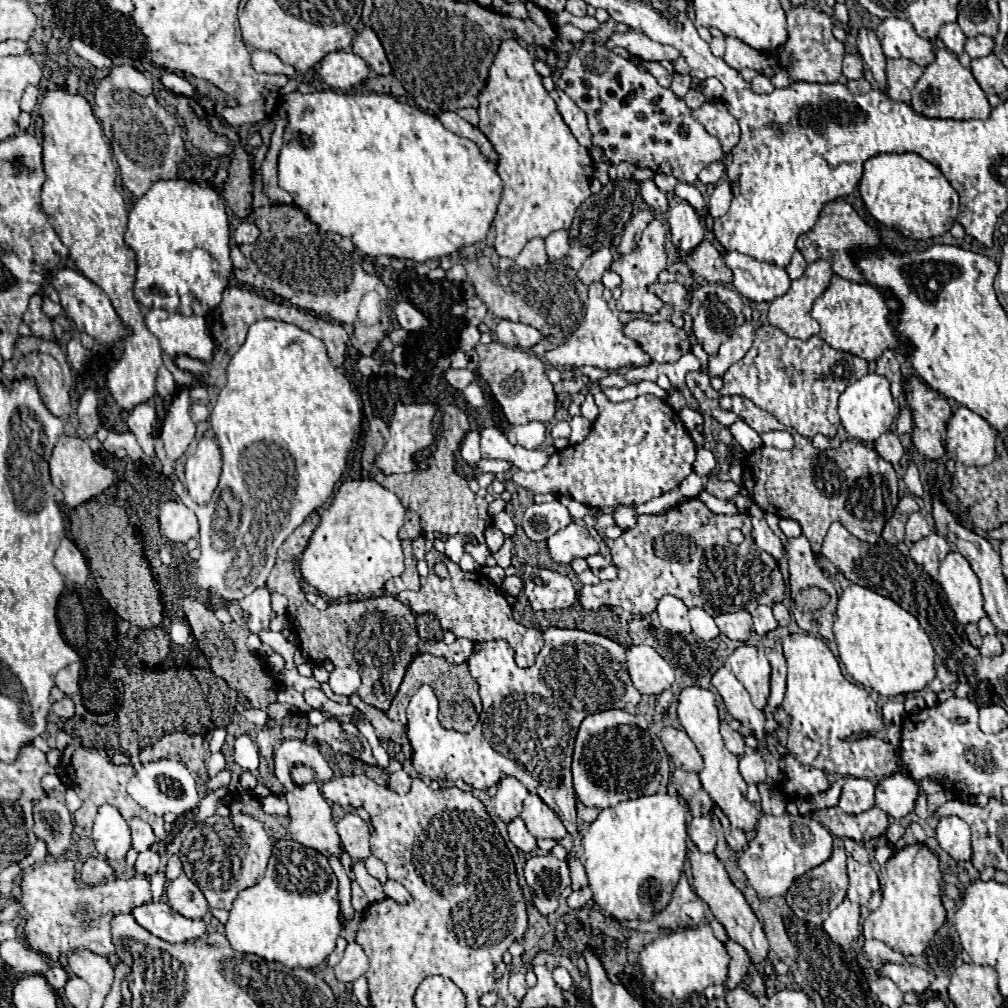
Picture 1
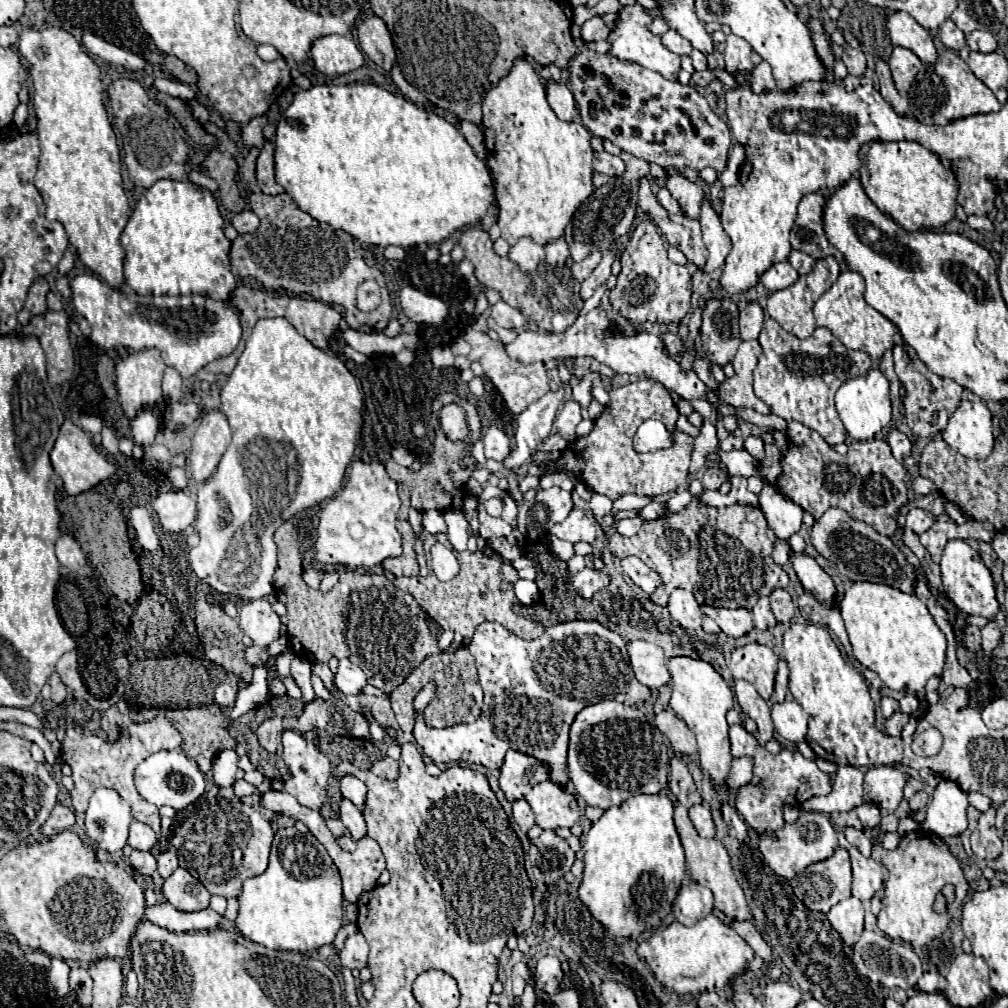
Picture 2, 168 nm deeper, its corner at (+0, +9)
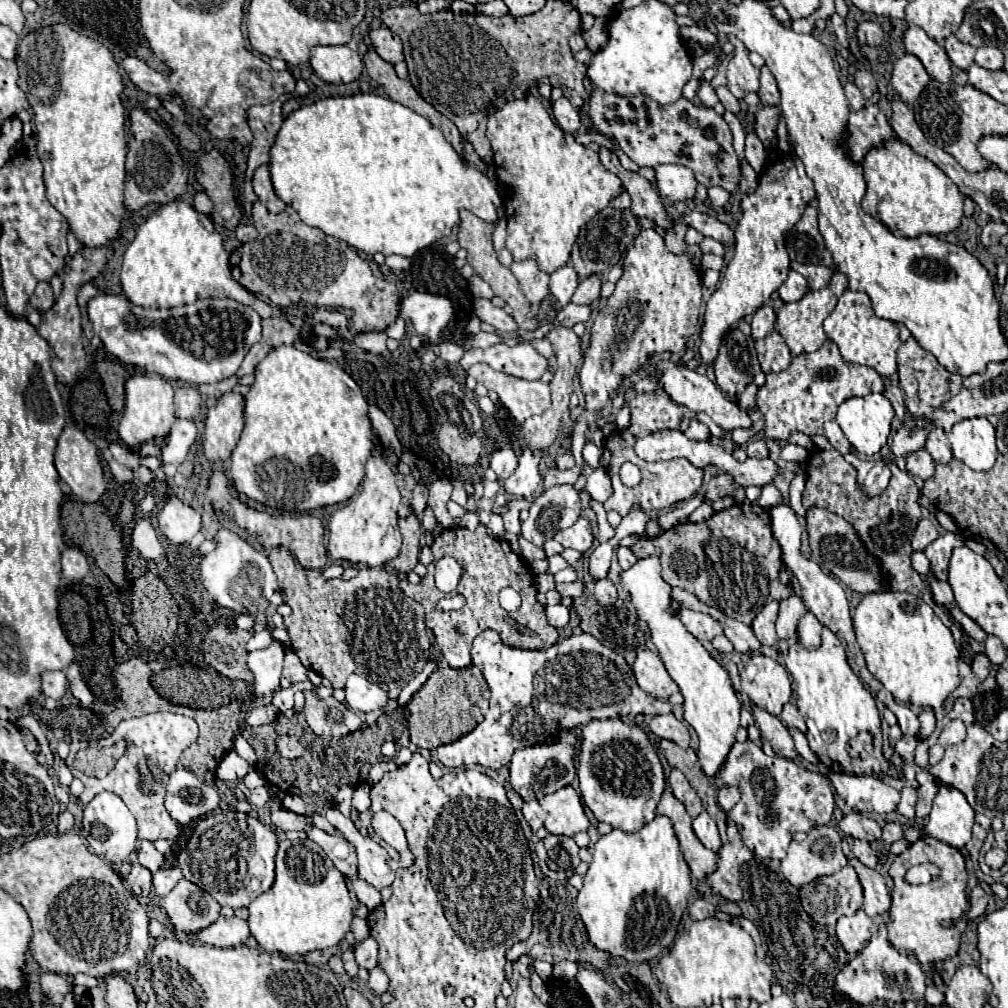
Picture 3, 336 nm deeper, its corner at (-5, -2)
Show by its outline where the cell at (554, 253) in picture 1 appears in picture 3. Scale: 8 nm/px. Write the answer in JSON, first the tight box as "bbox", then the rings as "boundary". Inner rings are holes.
{"bbox":[549,263,579,311],"boundary":[[[567,263],[565,267],[561,267],[555,273],[551,273],[549,295],[551,295],[555,311],[563,309],[571,301],[577,285],[579,285],[579,275],[575,273],[575,269],[573,269],[571,263]]]}

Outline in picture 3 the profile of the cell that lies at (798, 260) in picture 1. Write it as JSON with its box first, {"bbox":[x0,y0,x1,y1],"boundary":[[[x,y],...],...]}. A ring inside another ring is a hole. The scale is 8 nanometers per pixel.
{"bbox":[791,263,833,289],"boundary":[[[791,263],[791,269],[795,269],[797,273],[801,273],[807,281],[811,289],[823,289],[829,285],[833,269],[825,267],[825,265],[801,265],[801,263]]]}

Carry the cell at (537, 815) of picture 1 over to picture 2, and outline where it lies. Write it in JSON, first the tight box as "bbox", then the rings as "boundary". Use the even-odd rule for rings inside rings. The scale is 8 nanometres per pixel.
{"bbox":[526,780,580,830],"boundary":[[[550,780],[536,784],[532,792],[526,796],[526,802],[530,804],[536,816],[536,824],[542,830],[554,830],[560,826],[570,828],[580,818],[576,798],[570,792],[566,792],[566,788],[560,788]]]}

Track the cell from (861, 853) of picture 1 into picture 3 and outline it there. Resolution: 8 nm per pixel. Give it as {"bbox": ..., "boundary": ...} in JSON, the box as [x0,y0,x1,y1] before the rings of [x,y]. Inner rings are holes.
{"bbox":[853,841,877,867],"boundary":[[[855,841],[853,843],[853,853],[855,853],[855,857],[863,863],[863,865],[867,865],[867,867],[875,867],[877,865],[877,857],[875,857],[875,853],[871,851],[871,847],[869,847],[869,843],[867,841]]]}

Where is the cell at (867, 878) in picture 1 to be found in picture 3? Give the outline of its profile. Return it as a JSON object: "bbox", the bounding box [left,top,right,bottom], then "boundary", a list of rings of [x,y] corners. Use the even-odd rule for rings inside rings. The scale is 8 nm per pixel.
{"bbox":[849,859,891,917],"boundary":[[[849,859],[849,865],[855,867],[859,881],[863,885],[863,891],[865,891],[863,909],[865,909],[865,913],[869,917],[877,917],[877,915],[883,915],[885,911],[889,911],[891,895],[887,891],[883,875],[879,875],[875,869],[865,867],[863,863],[857,863],[857,859]]]}

